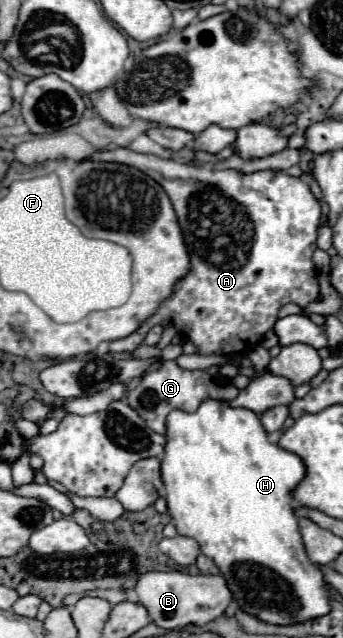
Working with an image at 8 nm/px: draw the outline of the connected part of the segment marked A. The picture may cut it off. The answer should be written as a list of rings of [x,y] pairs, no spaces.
[[[128,147],[96,151],[86,159],[130,165],[144,171],[154,181],[158,181],[174,205],[192,263],[190,273],[178,281],[172,297],[160,305],[160,311],[154,317],[142,323],[142,327],[132,335],[110,343],[112,353],[132,353],[144,341],[146,333],[154,325],[162,323],[172,323],[174,327],[178,327],[178,331],[184,333],[186,339],[196,343],[200,353],[204,355],[248,353],[252,347],[260,343],[264,333],[272,329],[282,305],[286,303],[308,305],[318,297],[320,287],[318,287],[316,267],[312,263],[312,253],[316,249],[320,203],[312,195],[310,185],[300,177],[292,177],[282,171],[258,171],[258,173],[240,173],[234,169],[218,171],[208,165],[190,165],[190,163],[180,163],[176,159],[136,153]]]

